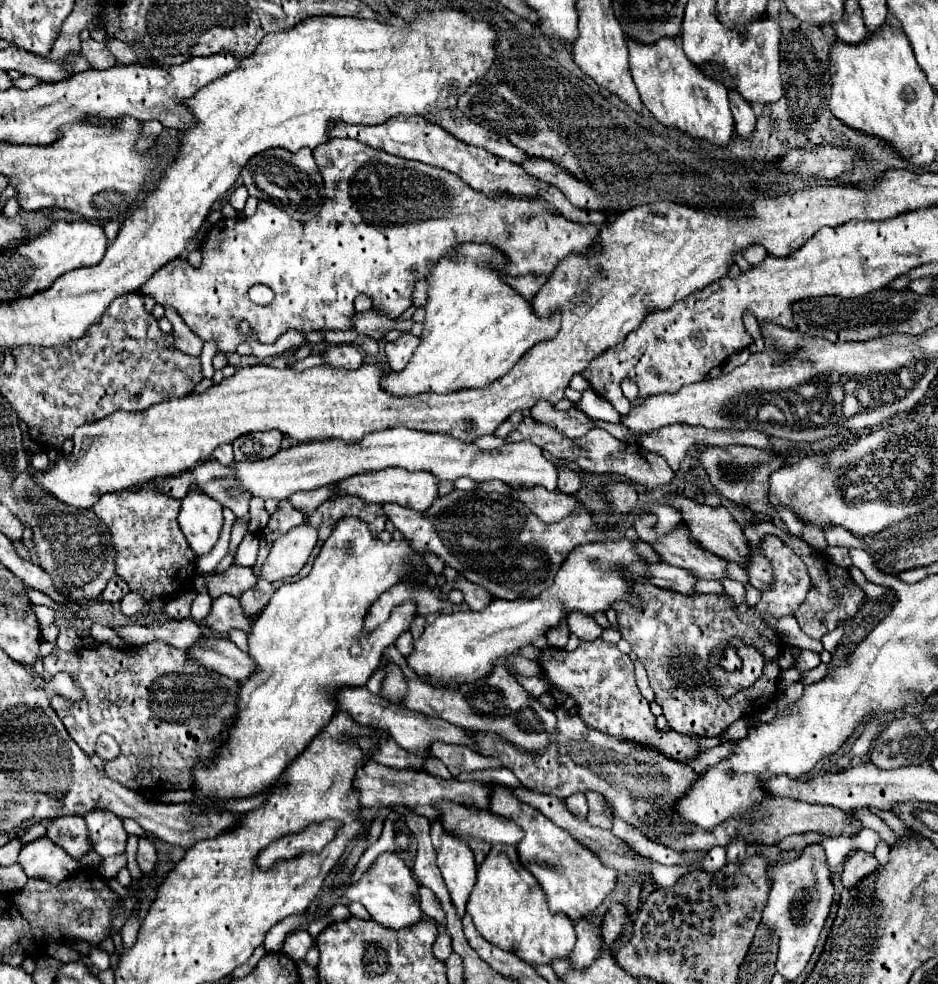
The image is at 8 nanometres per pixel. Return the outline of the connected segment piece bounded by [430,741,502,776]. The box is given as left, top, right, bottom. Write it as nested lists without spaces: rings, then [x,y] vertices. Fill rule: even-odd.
[[[437,741],[431,744],[430,754],[444,762],[452,776],[458,776],[462,772],[486,770],[486,768],[502,768],[496,758],[484,758],[474,750],[470,750],[468,746],[460,746],[460,744]]]

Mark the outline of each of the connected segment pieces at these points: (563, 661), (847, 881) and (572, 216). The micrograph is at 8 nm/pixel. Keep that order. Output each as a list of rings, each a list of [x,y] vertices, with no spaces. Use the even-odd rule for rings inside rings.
[[[602,638],[594,640],[594,642],[580,642],[580,646],[574,652],[568,650],[544,650],[542,652],[542,674],[544,678],[558,690],[566,692],[568,696],[572,696],[578,702],[578,714],[580,718],[590,726],[596,728],[600,732],[606,732],[610,736],[616,738],[626,738],[626,740],[634,740],[646,746],[654,746],[660,752],[664,752],[666,756],[690,764],[690,758],[696,756],[698,750],[698,736],[682,736],[678,732],[670,732],[670,730],[656,730],[654,722],[654,714],[650,712],[650,704],[646,702],[646,698],[640,694],[636,682],[634,682],[634,668],[632,668],[632,660],[628,658],[628,654],[622,654],[614,644],[604,642]]]
[[[856,850],[852,852],[848,858],[846,858],[846,864],[844,864],[844,872],[842,872],[842,884],[844,888],[854,888],[854,884],[862,878],[866,878],[870,872],[874,872],[878,868],[878,862],[874,856],[862,852],[862,850]]]
[[[394,116],[390,120],[386,120],[384,124],[378,126],[352,126],[352,124],[336,124],[334,128],[330,128],[330,138],[354,138],[360,140],[372,148],[380,148],[384,152],[402,156],[402,158],[410,158],[410,160],[418,160],[448,172],[454,172],[458,178],[462,178],[468,186],[476,188],[478,192],[486,192],[490,196],[496,194],[510,194],[510,196],[520,196],[520,198],[544,198],[548,202],[554,204],[556,212],[560,212],[562,216],[566,216],[572,222],[582,222],[582,224],[608,224],[610,216],[602,216],[602,212],[590,212],[586,208],[574,208],[574,204],[570,204],[570,200],[554,186],[532,178],[530,174],[524,172],[522,166],[502,160],[482,148],[476,146],[466,146],[464,142],[456,140],[452,134],[448,134],[444,128],[430,124],[426,120],[422,120],[420,116]]]

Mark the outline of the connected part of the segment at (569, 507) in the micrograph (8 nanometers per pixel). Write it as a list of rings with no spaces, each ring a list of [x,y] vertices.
[[[512,488],[510,494],[514,500],[526,504],[534,516],[542,522],[552,524],[566,518],[578,504],[576,496],[566,496],[560,490],[546,490],[546,488]]]

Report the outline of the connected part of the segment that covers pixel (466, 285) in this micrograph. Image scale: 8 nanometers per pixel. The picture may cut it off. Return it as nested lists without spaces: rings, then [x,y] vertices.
[[[462,244],[456,258],[442,258],[438,264],[434,264],[426,278],[428,304],[424,306],[426,316],[420,344],[402,372],[386,370],[386,376],[382,376],[382,388],[386,388],[386,392],[392,396],[416,396],[422,392],[446,394],[462,388],[486,388],[510,372],[510,368],[514,368],[514,364],[528,348],[556,336],[560,316],[556,314],[548,320],[536,316],[532,304],[514,292],[508,284],[504,284],[498,276],[502,264],[506,264],[502,252],[488,244]]]

